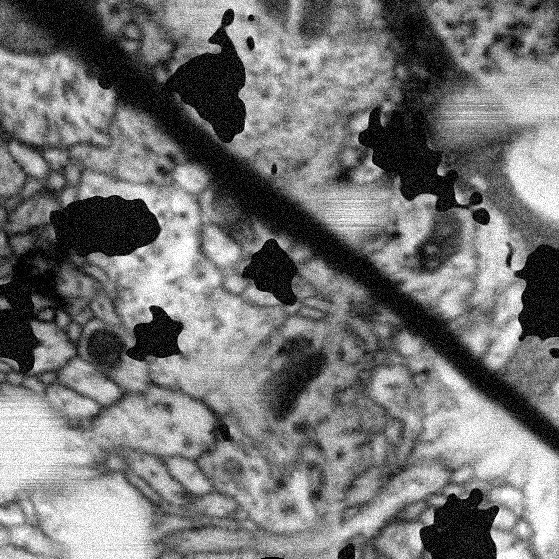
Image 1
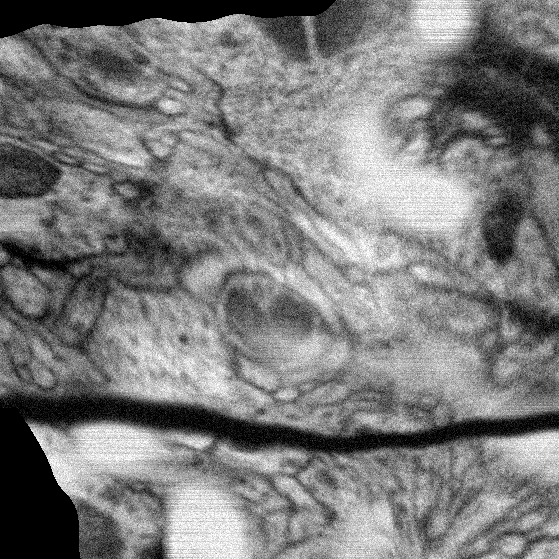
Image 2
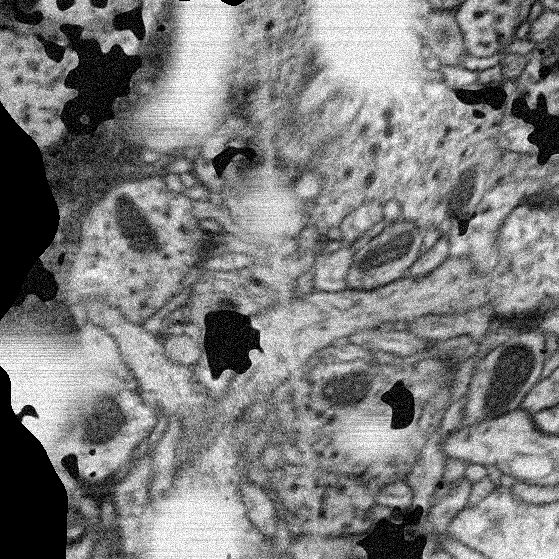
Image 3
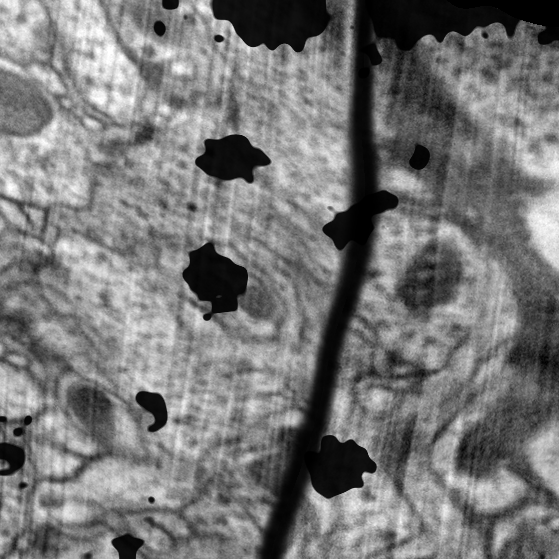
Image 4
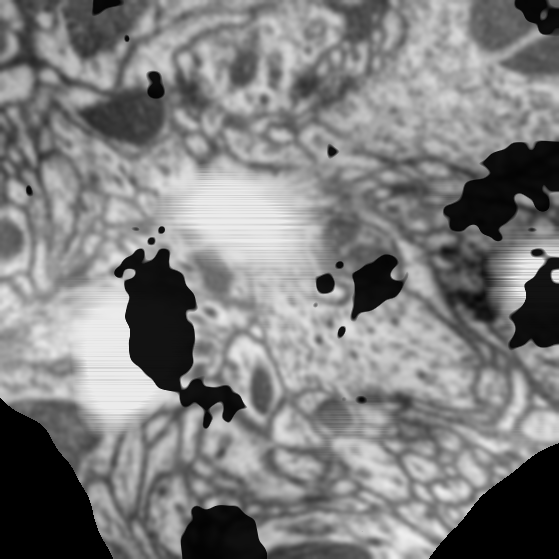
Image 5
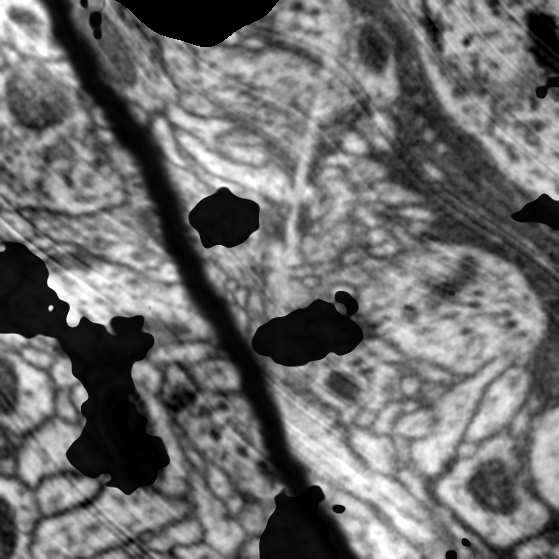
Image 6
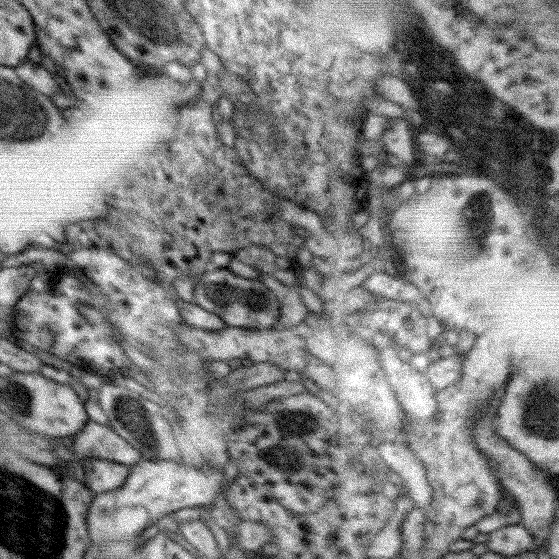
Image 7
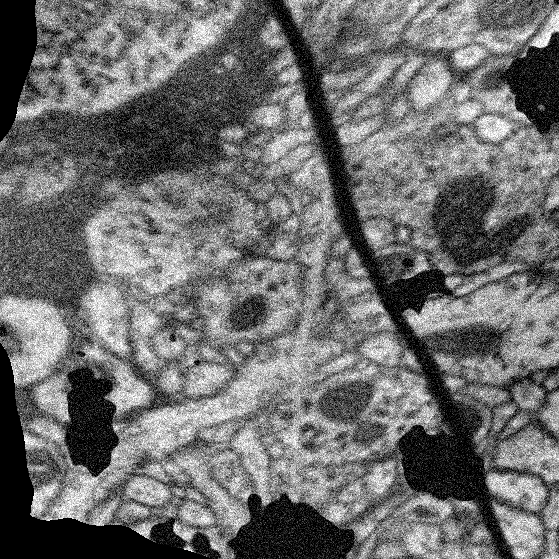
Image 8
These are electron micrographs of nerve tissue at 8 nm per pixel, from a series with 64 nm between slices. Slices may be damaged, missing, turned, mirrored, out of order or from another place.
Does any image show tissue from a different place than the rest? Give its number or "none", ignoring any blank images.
none

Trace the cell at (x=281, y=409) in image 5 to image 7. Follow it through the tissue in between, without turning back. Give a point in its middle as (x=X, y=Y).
(x=97, y=441)

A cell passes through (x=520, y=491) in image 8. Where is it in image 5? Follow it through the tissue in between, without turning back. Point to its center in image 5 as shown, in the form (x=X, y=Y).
(x=306, y=468)

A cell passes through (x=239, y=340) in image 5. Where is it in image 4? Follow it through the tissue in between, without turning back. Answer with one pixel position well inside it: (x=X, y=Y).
(x=159, y=482)

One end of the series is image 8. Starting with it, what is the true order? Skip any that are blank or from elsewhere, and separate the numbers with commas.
8, 6, 3, 7, 4, 1, 2, 5

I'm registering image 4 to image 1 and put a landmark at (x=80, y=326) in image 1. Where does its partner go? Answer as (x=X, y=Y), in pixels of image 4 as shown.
(x=54, y=374)

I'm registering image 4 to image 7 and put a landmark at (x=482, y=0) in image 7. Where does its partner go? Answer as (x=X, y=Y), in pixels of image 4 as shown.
(x=476, y=36)

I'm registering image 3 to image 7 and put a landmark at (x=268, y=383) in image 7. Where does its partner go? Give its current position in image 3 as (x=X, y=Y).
(x=364, y=346)

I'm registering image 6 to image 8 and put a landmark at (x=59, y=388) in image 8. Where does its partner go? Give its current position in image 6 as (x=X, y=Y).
(x=521, y=507)

